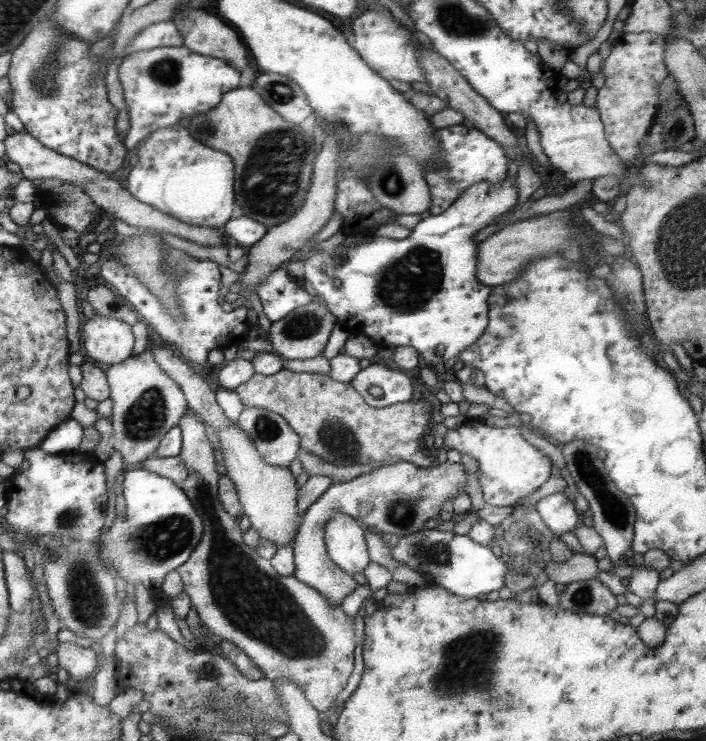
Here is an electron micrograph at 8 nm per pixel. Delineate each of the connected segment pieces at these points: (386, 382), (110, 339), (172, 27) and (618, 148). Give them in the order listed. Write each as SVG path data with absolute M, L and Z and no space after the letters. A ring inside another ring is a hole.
M381 362L365 363L361 371L350 382L364 399L374 408L384 408L408 402L412 398L412 382L406 374L390 370ZM371 386L378 386L382 390L382 396L372 396L368 390Z
M97 313L88 319L82 335L87 354L96 361L114 365L133 355L135 336L132 327L117 317Z
M158 22L146 27L127 48L127 54L142 50L150 50L162 46L180 47L184 46L185 39L181 35L181 31L177 28L174 22Z
M622 32L601 66L605 82L597 92L596 106L604 122L609 146L626 168L634 168L632 162L638 158L640 140L649 136L656 122L661 104L657 84L669 74L668 65L665 63L666 51L667 40L658 33Z

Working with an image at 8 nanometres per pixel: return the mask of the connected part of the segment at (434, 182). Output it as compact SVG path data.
M459 124L438 129L437 138L439 148L442 148L440 158L436 164L432 164L432 170L426 170L426 181L433 191L433 206L428 210L432 215L448 210L473 184L482 181L500 184L508 178L508 160L504 146L480 130L474 130L473 126L464 128Z

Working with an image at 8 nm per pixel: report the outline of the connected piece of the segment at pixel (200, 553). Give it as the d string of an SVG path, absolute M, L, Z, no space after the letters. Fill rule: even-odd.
M188 408L177 425L181 428L182 442L179 459L187 468L186 480L182 488L193 501L197 512L204 518L205 534L189 559L177 568L184 590L190 597L191 606L198 613L200 622L210 632L217 633L222 640L236 645L254 665L261 670L263 678L271 681L287 678L299 686L312 706L320 712L332 708L338 694L344 690L352 670L354 670L354 650L356 636L352 630L352 618L346 616L341 606L330 604L316 589L303 584L294 576L281 576L272 565L272 560L263 559L256 548L244 541L239 519L226 512L225 505L218 500L218 470L214 460L214 448L206 440L206 428L199 421L199 415Z

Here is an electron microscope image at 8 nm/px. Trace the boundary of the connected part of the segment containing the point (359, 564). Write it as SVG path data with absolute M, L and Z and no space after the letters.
M337 512L326 525L324 538L330 560L346 575L360 574L369 566L364 530L356 518Z

